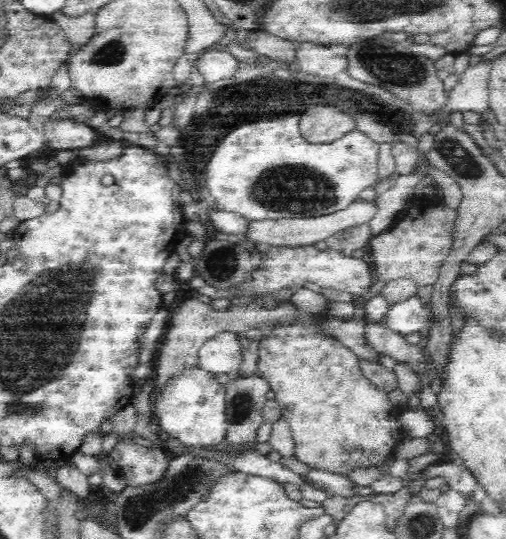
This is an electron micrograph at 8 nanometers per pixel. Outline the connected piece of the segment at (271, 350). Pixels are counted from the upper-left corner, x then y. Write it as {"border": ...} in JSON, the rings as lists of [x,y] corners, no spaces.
{"border":[[[303,313],[299,325],[277,327],[267,339],[261,339],[255,374],[275,393],[274,401],[281,407],[282,419],[290,426],[294,441],[293,458],[309,469],[341,475],[357,468],[373,468],[379,461],[393,459],[396,445],[404,438],[399,418],[392,417],[394,413],[390,413],[396,407],[390,404],[385,390],[377,389],[377,386],[362,376],[358,357],[350,349],[312,329],[310,321],[320,317],[321,314],[313,316]]]}

